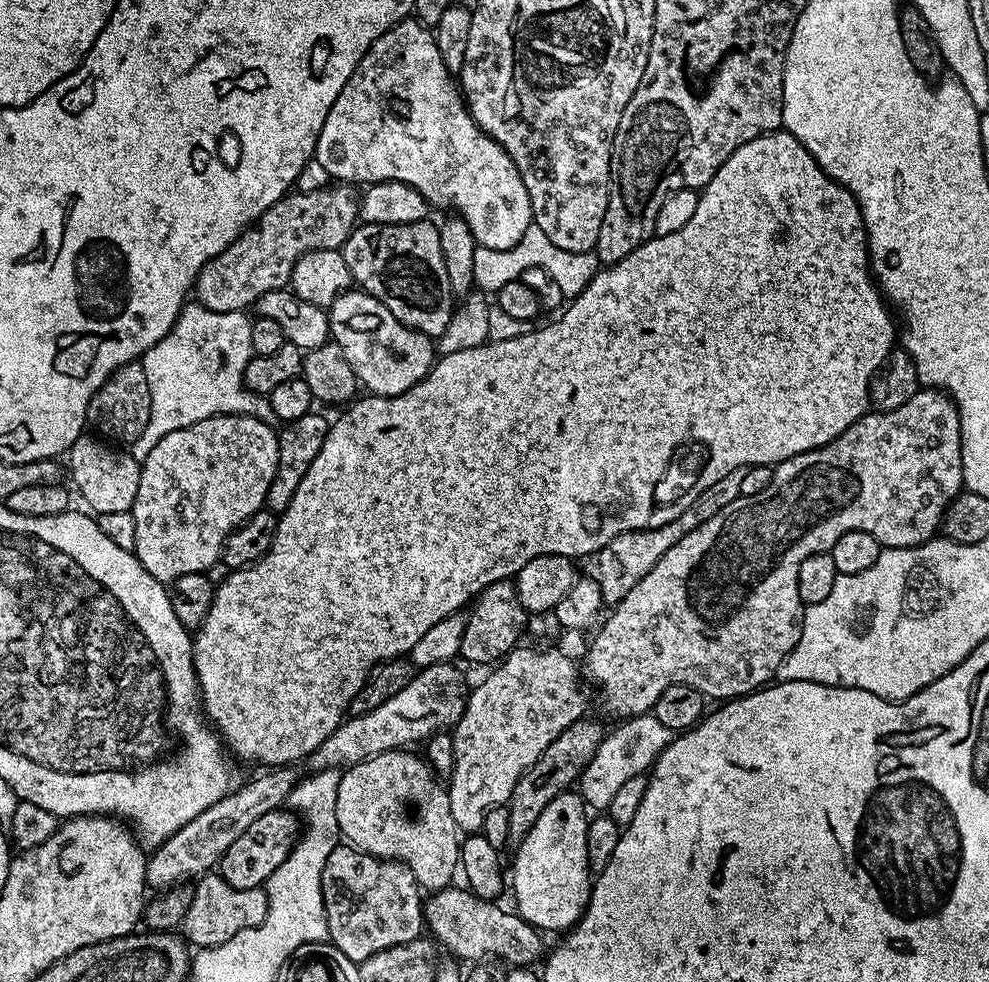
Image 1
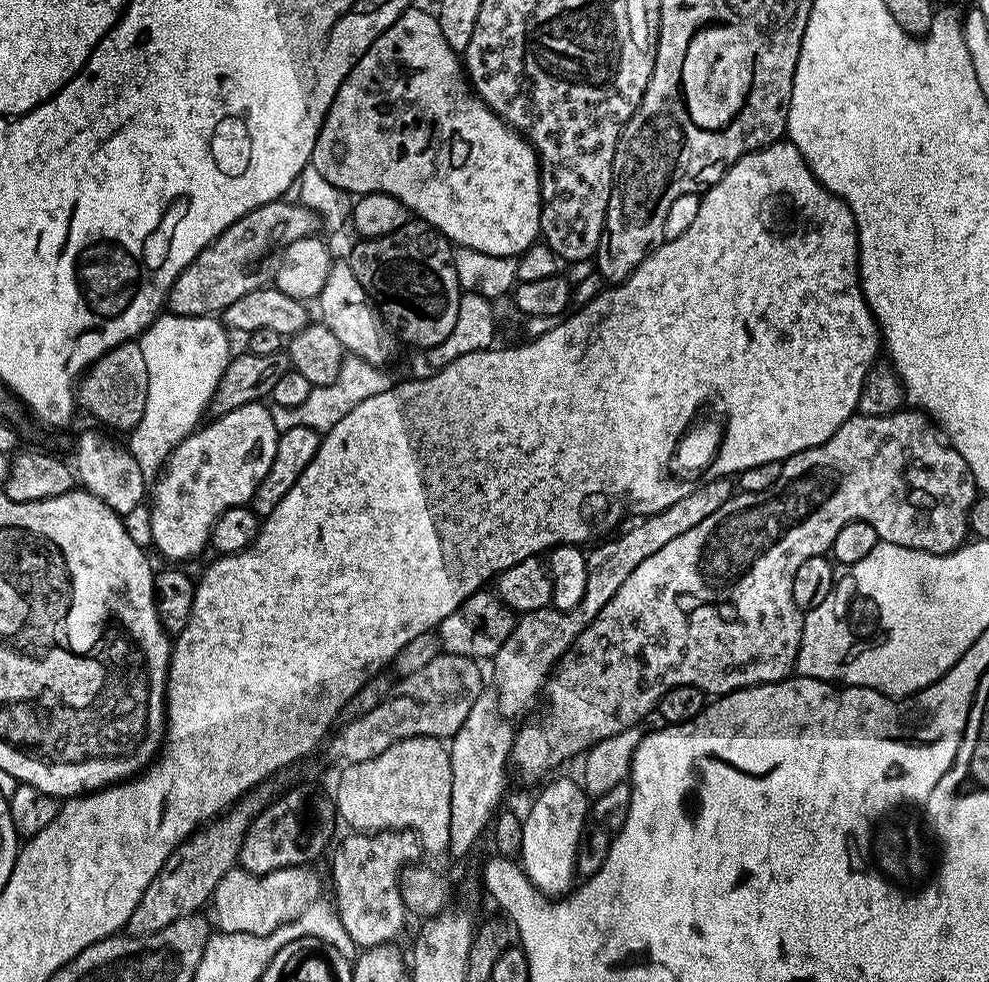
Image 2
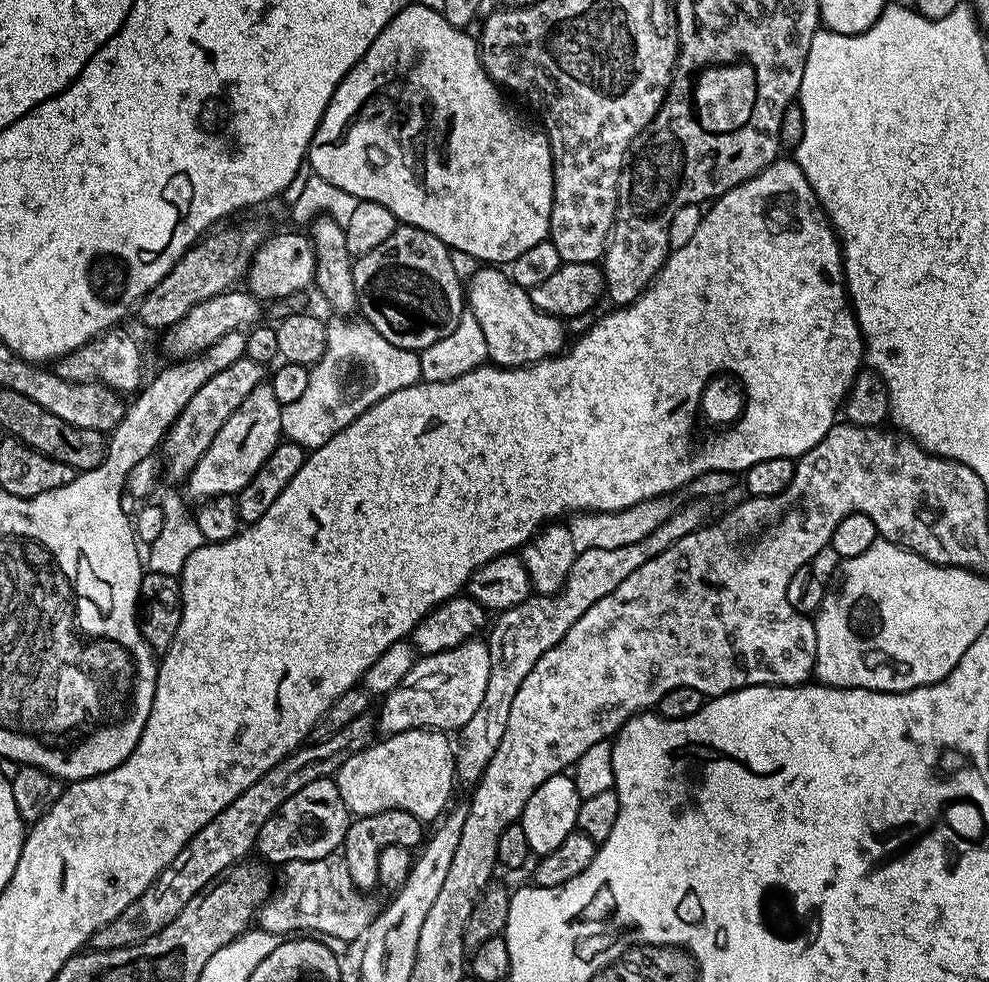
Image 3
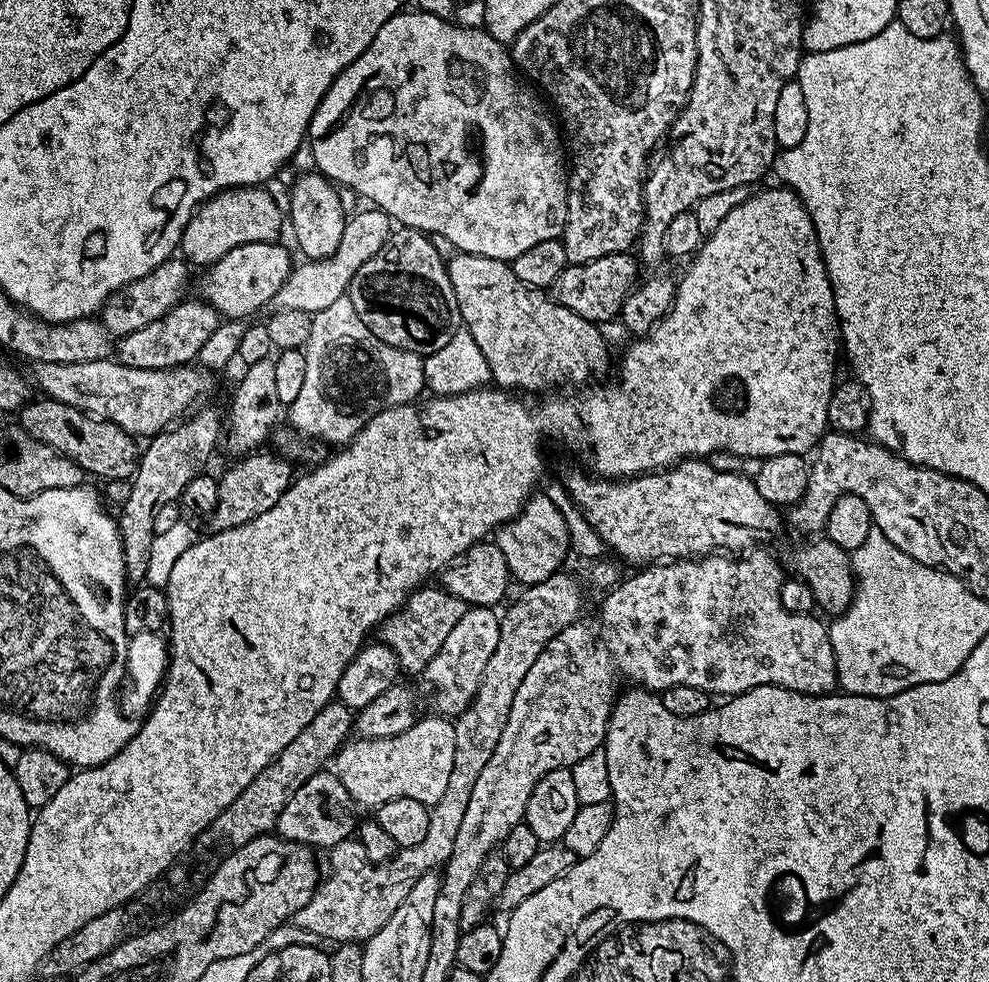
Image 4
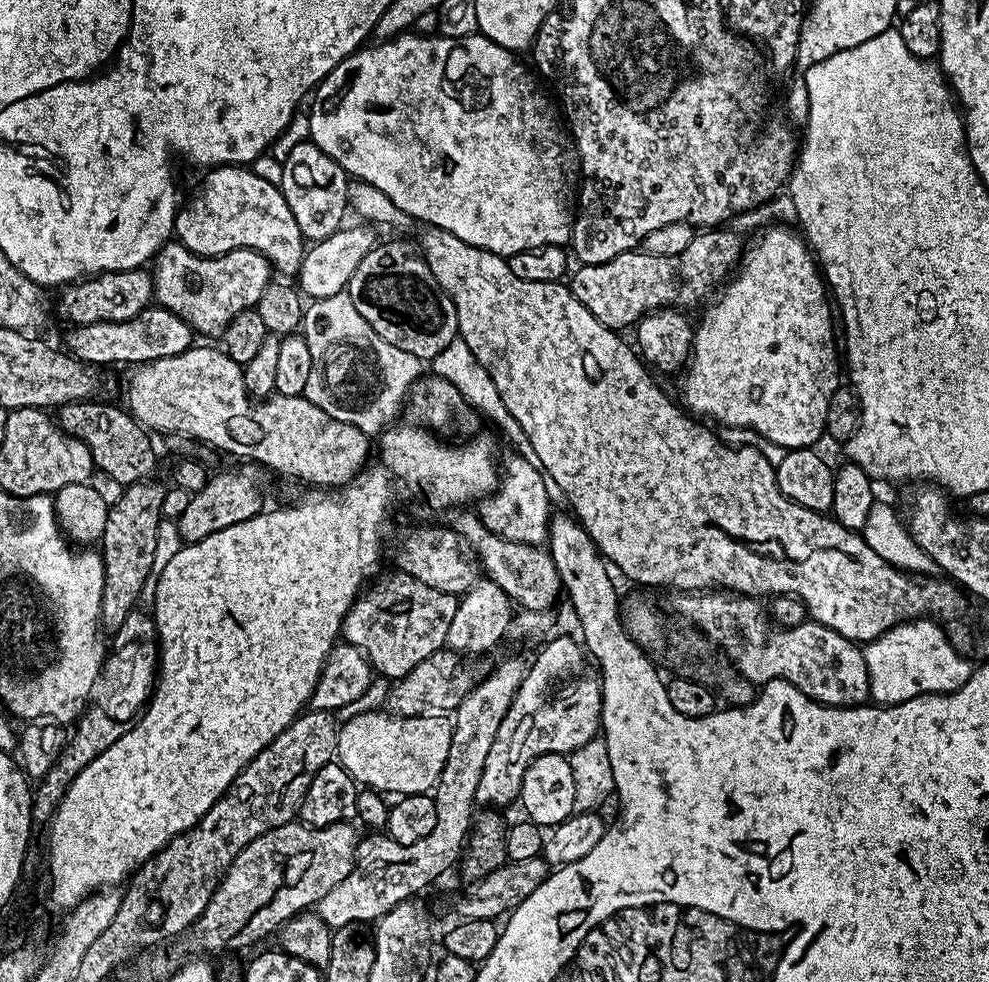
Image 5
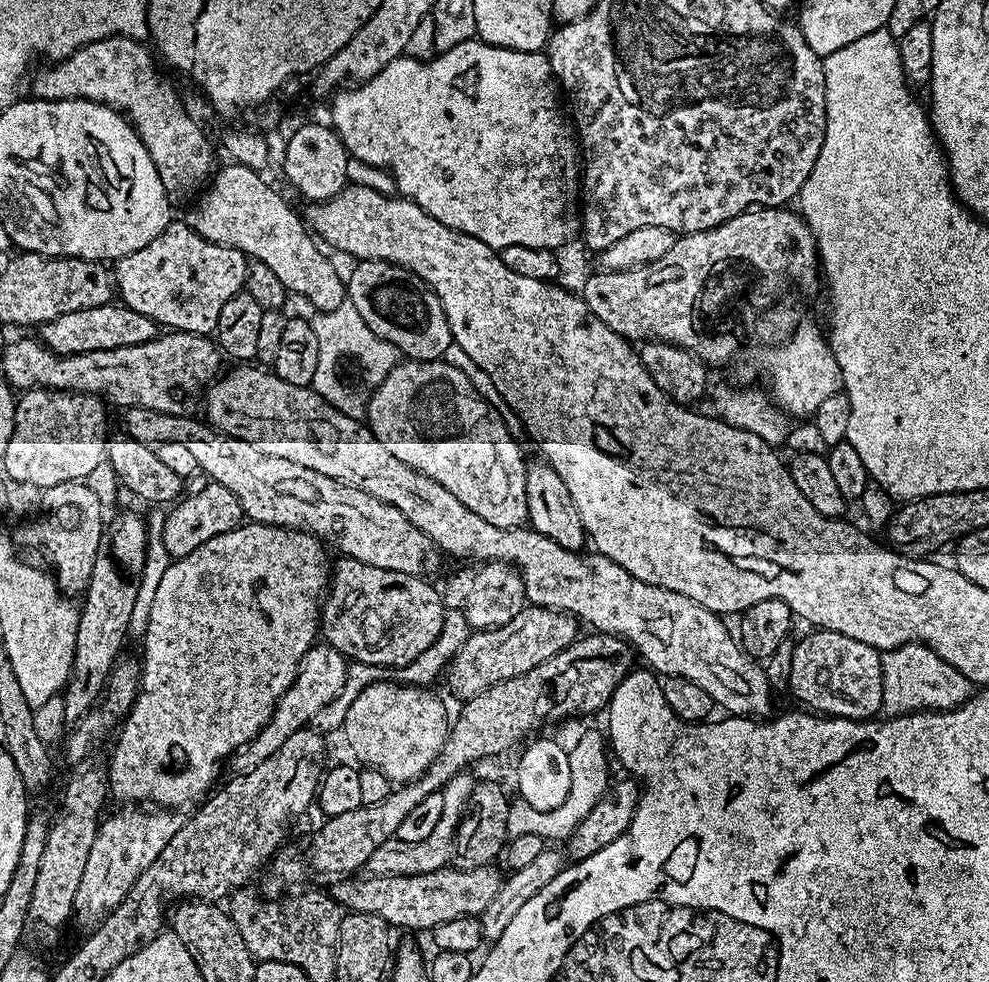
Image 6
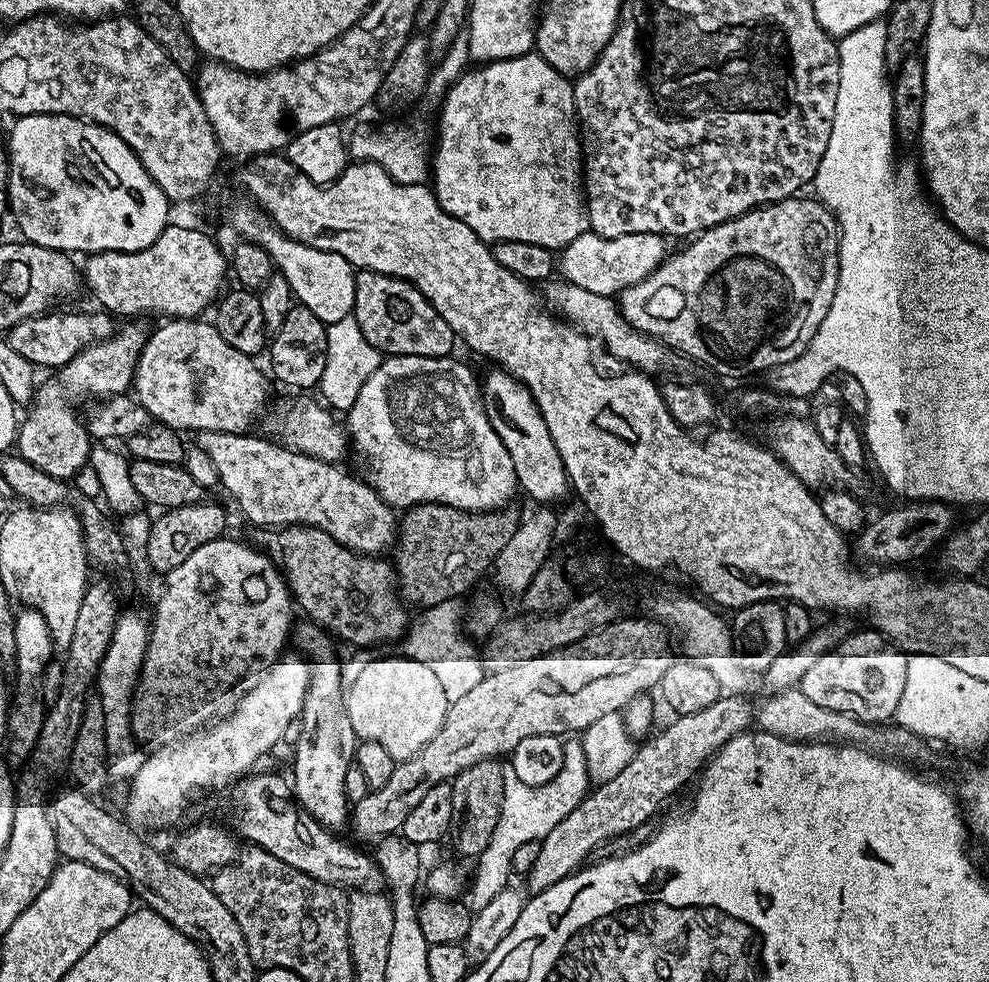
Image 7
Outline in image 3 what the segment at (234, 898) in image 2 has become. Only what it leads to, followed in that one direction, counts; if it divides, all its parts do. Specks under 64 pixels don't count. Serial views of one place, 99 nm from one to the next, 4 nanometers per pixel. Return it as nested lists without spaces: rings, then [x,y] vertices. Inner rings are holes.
[[[340,854],[317,860],[295,860],[283,865],[284,885],[280,889],[277,887],[261,904],[259,931],[281,938],[293,934],[319,934],[334,940],[359,941],[372,927],[374,908],[372,912],[371,902],[356,889],[351,871],[348,861]]]

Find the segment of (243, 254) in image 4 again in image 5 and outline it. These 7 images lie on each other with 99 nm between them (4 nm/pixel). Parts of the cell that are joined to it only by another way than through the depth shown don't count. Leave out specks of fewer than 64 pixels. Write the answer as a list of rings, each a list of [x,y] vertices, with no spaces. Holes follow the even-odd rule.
[[[169,242],[156,253],[152,291],[157,305],[182,318],[193,333],[223,337],[226,326],[247,308],[255,308],[262,290],[273,279],[274,269],[262,253],[238,248],[218,257],[199,256],[179,242]]]

